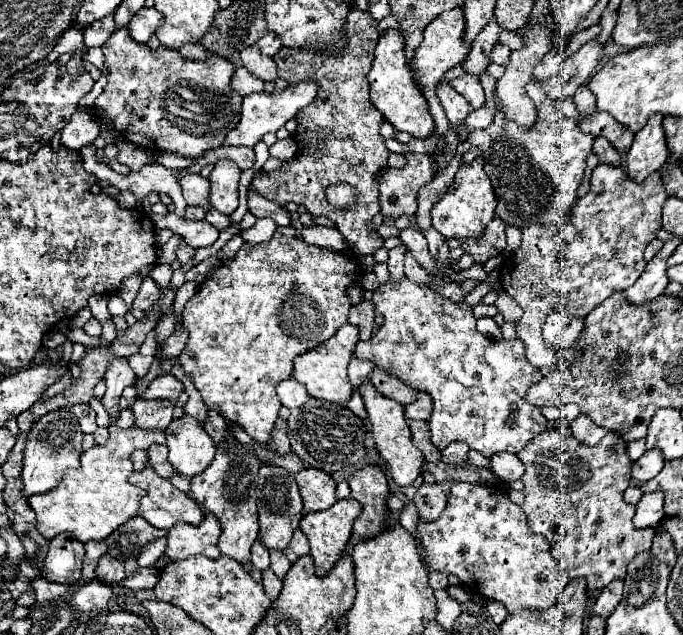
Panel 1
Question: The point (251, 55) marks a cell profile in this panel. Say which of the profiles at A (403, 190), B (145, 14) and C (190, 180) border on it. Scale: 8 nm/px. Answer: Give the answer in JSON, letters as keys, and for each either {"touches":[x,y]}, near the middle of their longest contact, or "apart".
{"A":"apart","B":"apart","C":"apart"}

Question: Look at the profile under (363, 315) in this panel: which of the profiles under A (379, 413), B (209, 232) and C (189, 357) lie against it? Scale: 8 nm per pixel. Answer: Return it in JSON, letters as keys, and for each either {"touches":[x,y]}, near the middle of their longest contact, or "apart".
{"A":"apart","B":"apart","C":{"touches":[348,313]}}

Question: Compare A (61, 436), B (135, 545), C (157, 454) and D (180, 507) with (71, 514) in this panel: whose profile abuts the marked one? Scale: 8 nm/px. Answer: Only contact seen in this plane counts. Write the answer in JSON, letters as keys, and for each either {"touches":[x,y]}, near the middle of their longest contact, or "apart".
{"A":{"touches":[60,479]},"B":{"touches":[120,525]},"C":{"touches":[154,443]},"D":{"touches":[137,487]}}

